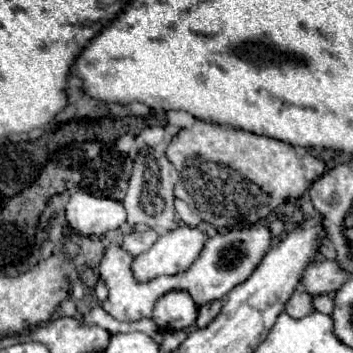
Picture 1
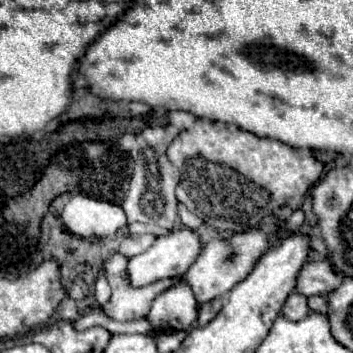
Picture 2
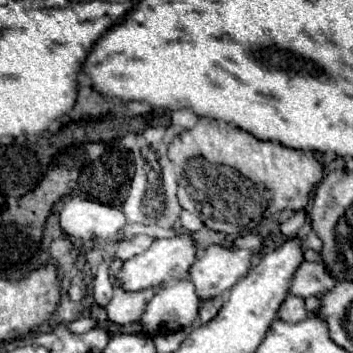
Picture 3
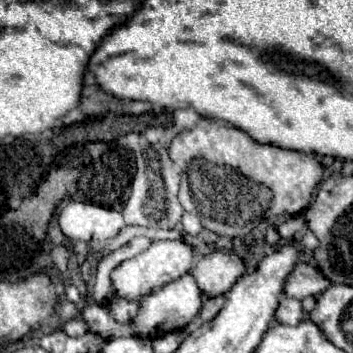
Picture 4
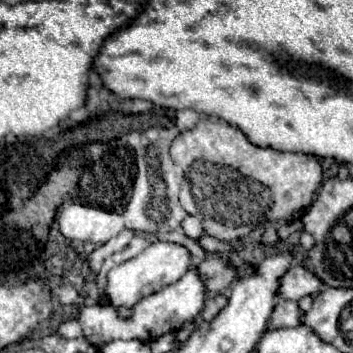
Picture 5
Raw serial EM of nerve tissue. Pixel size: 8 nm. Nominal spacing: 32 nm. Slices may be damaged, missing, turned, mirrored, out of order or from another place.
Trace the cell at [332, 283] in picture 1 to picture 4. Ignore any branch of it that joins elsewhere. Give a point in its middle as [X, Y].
[305, 280]

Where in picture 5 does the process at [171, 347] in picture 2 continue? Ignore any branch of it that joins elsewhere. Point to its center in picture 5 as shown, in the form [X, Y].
[162, 345]

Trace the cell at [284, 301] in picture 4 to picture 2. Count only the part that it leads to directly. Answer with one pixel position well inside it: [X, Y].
[295, 309]

